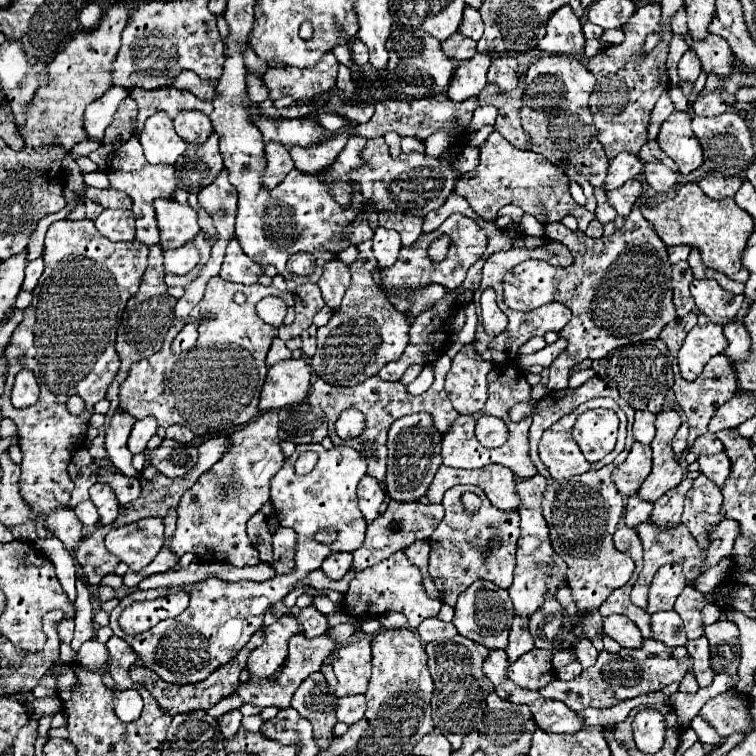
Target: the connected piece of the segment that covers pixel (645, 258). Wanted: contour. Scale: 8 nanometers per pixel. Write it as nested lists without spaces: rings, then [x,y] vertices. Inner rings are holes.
[[[643,189],[640,199],[634,203],[632,213],[626,217],[626,223],[622,231],[616,231],[610,237],[592,239],[584,231],[570,231],[562,223],[548,223],[546,235],[552,239],[562,241],[568,249],[572,249],[574,265],[566,269],[556,269],[548,263],[520,263],[504,277],[504,303],[513,310],[527,312],[542,305],[558,301],[564,305],[570,305],[572,319],[570,323],[560,331],[560,337],[568,341],[568,347],[552,361],[550,365],[550,381],[548,391],[560,391],[568,387],[568,375],[570,369],[584,361],[584,359],[602,359],[606,353],[610,353],[616,347],[656,339],[660,331],[676,319],[676,307],[672,303],[672,263],[668,261],[668,247],[664,241],[656,235],[654,227],[644,219],[642,205],[646,207],[650,203],[648,193]]]

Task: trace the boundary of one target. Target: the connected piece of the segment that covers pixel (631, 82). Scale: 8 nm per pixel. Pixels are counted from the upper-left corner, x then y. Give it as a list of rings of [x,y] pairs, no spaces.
[[[648,3],[636,9],[632,19],[622,27],[624,41],[620,45],[604,47],[598,55],[590,57],[588,71],[596,75],[598,81],[602,81],[590,95],[590,111],[594,119],[594,127],[598,133],[598,143],[604,147],[604,153],[608,159],[614,159],[618,153],[638,153],[640,147],[646,143],[646,125],[648,115],[662,91],[668,89],[670,79],[666,73],[666,55],[668,55],[668,41],[670,31],[664,29],[664,35],[668,39],[660,41],[648,57],[640,57],[638,51],[644,43],[644,39],[650,33],[660,33],[660,5]]]

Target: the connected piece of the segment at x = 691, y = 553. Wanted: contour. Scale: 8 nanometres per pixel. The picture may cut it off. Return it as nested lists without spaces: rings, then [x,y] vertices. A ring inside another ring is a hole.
[[[650,519],[640,523],[640,527],[636,527],[640,541],[644,545],[644,569],[638,575],[634,587],[630,594],[630,601],[642,609],[646,609],[646,599],[648,599],[648,591],[654,573],[666,565],[666,563],[680,563],[684,569],[684,575],[688,581],[694,581],[698,577],[700,571],[700,549],[696,539],[690,535],[690,531],[684,525],[676,525],[676,527],[656,527],[656,523],[652,523]]]

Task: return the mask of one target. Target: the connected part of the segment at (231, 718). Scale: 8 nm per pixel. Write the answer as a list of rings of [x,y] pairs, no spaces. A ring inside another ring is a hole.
[[[238,709],[234,711],[228,711],[224,713],[220,719],[218,719],[218,725],[220,725],[220,731],[222,735],[228,739],[232,735],[236,735],[236,731],[240,729],[240,719],[242,719],[242,713]]]

